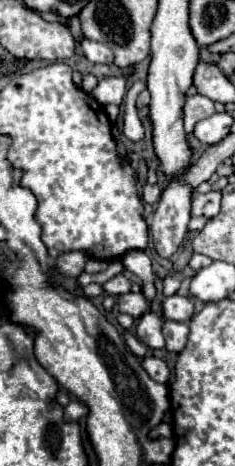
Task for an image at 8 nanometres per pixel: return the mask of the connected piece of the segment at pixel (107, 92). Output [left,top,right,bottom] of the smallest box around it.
[90,76,126,104]

